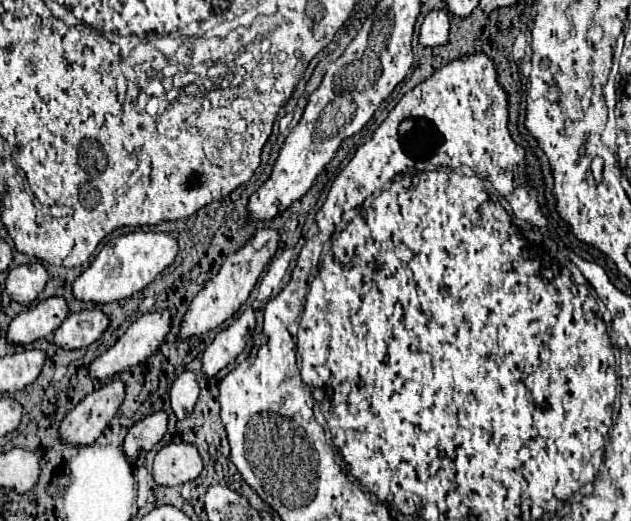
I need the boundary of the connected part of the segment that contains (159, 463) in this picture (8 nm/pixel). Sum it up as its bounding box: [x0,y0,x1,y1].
[153,444,203,486]

